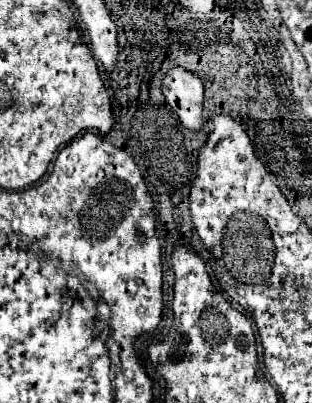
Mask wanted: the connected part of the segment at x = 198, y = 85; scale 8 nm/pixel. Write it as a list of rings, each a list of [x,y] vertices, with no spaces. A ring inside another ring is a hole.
[[[173,66],[161,80],[167,104],[189,130],[201,130],[203,124],[203,82],[193,72]]]

